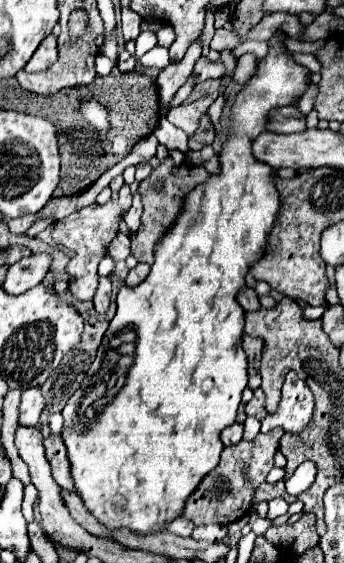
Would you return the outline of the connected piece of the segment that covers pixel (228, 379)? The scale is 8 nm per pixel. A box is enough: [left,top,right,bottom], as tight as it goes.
[62,32,310,536]

